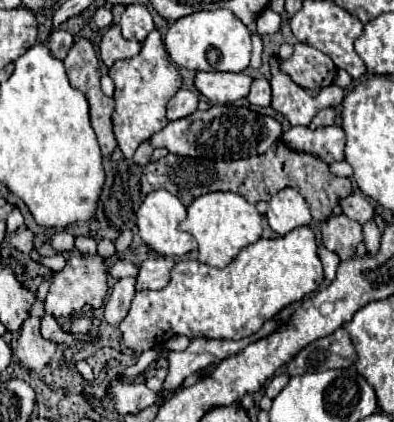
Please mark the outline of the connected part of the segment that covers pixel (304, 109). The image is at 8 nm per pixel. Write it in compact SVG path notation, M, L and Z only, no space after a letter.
M278 57L270 59L272 69L272 109L288 119L292 127L308 125L316 115L316 101L302 91L286 73L278 69Z

